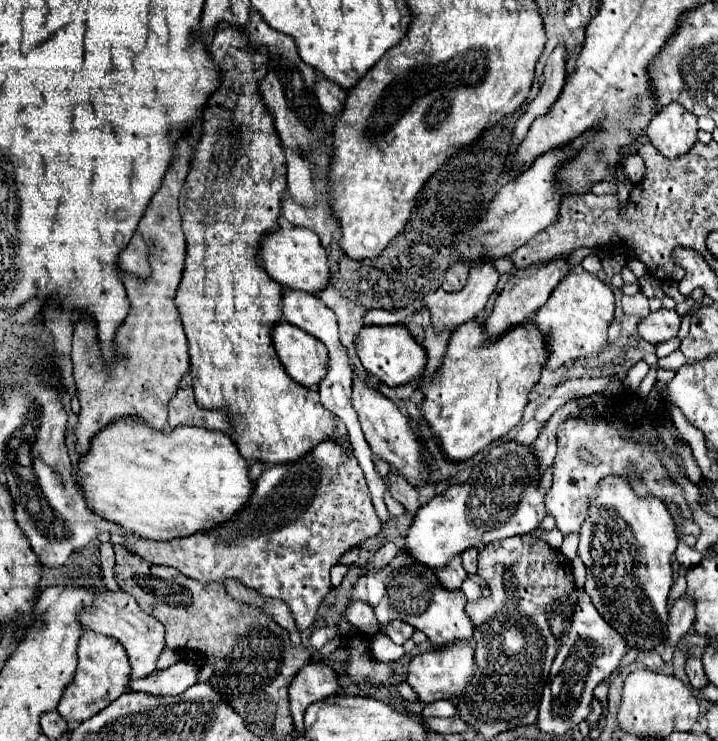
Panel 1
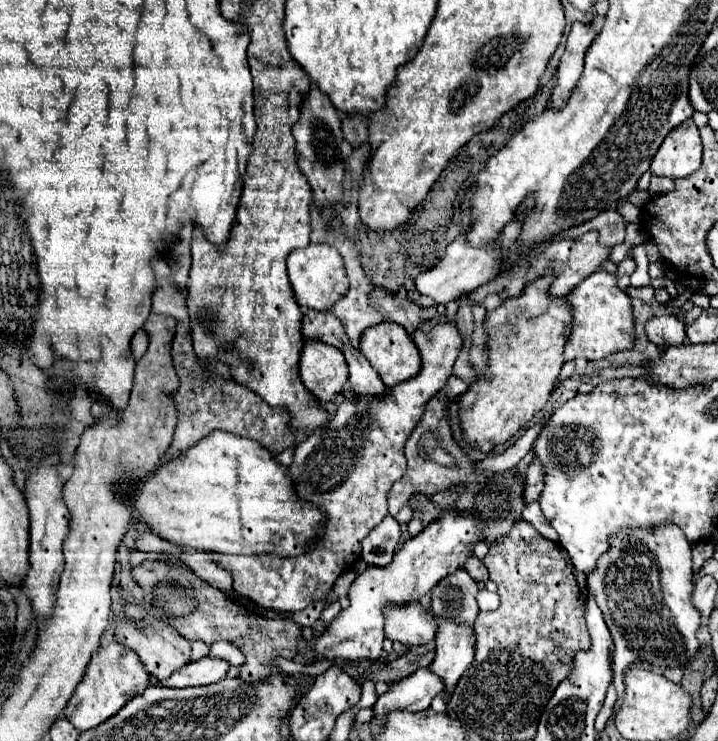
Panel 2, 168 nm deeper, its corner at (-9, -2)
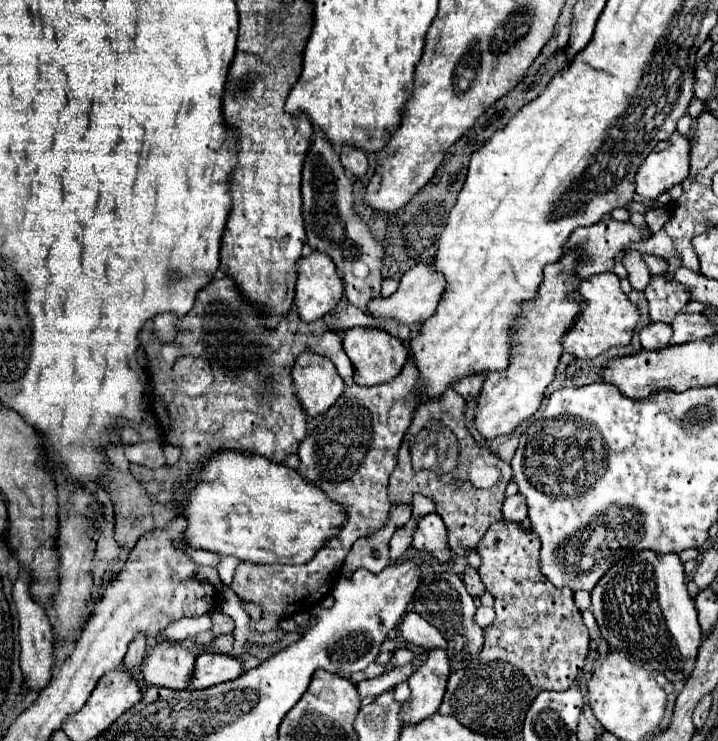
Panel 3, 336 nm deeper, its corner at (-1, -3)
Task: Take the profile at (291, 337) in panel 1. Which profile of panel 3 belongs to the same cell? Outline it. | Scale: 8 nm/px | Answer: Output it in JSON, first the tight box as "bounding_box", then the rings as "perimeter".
{"bounding_box":[291,353,345,417],"perimeter":[[[305,353],[295,361],[291,377],[295,395],[303,411],[311,417],[317,417],[333,407],[345,389],[335,365],[329,359],[313,353]]]}

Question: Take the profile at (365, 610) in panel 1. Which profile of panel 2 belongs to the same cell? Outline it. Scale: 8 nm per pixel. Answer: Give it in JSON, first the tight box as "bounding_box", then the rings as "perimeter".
{"bounding_box":[385,602,435,644],"perimeter":[[[419,602],[407,606],[385,606],[385,636],[393,642],[403,644],[425,644],[435,638],[433,616]]]}

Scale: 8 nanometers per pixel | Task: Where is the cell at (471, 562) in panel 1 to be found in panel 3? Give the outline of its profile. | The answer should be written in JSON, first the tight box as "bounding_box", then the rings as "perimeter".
{"bounding_box":[463,567,485,599],"perimeter":[[[467,567],[465,569],[463,583],[465,583],[465,587],[467,587],[467,591],[469,591],[469,595],[473,599],[479,599],[485,593],[485,585],[481,583],[481,577],[479,577],[479,573],[473,567]]]}

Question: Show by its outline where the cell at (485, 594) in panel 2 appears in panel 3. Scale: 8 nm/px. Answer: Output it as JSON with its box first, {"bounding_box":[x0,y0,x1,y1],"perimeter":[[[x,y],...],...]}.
{"bounding_box":[475,607,495,629],"perimeter":[[[479,607],[477,609],[477,615],[475,615],[475,621],[485,629],[485,627],[489,627],[493,621],[495,621],[495,611],[491,609],[491,607]]]}

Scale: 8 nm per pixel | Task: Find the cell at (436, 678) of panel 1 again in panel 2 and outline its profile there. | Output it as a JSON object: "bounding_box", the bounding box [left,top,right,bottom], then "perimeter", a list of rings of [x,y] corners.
{"bounding_box":[373,668,445,724],"perimeter":[[[419,668],[411,676],[395,682],[389,692],[379,696],[377,704],[373,706],[375,712],[373,722],[383,724],[385,714],[395,708],[411,710],[411,712],[427,710],[431,700],[441,692],[445,692],[443,680],[437,674],[433,674],[429,668]]]}

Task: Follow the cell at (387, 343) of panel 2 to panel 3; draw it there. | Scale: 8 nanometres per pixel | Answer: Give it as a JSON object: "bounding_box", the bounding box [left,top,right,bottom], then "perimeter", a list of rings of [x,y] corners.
{"bounding_box":[343,327,409,387],"perimeter":[[[353,327],[343,335],[343,351],[353,363],[355,375],[353,381],[357,385],[369,387],[369,385],[381,385],[387,383],[387,379],[393,379],[401,373],[405,361],[409,359],[407,347],[393,335],[377,329],[377,327]]]}

